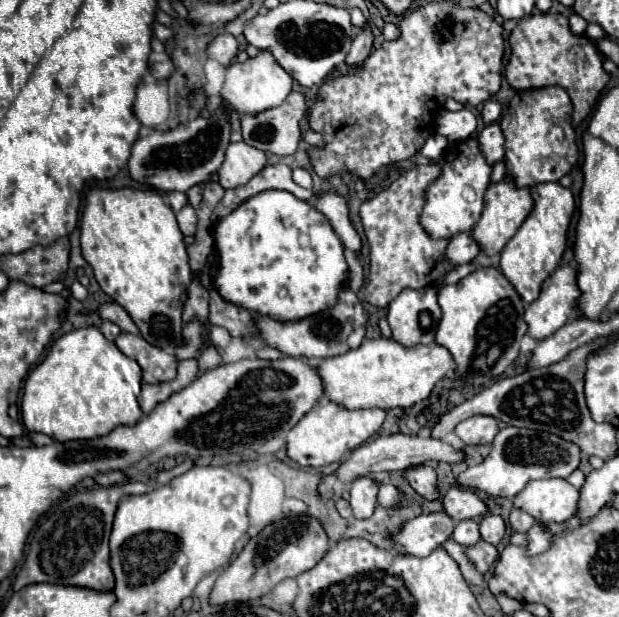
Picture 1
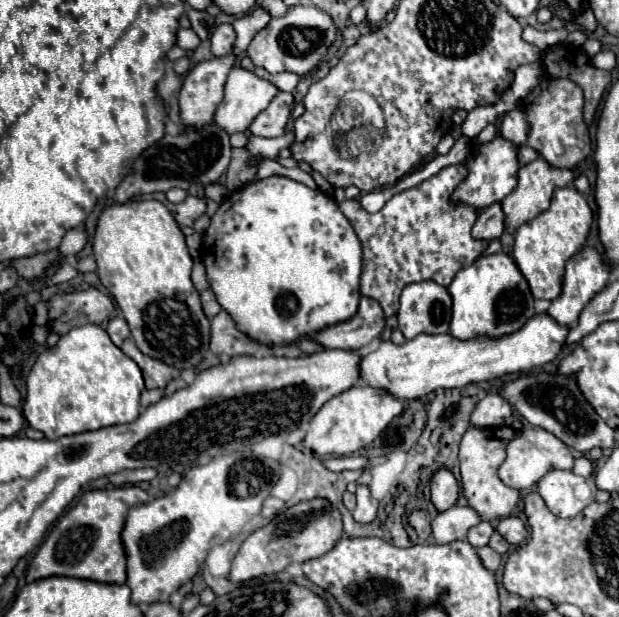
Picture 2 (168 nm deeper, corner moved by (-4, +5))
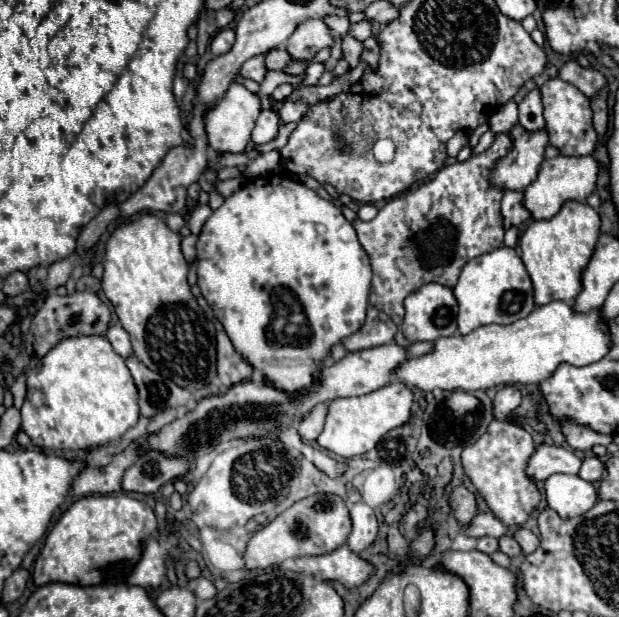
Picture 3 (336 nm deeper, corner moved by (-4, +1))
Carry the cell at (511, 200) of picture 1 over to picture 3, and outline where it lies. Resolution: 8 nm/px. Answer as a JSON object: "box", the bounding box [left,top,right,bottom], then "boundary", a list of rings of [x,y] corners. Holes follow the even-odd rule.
{"box":[524,156,598,220],"boundary":[[[556,156],[544,160],[540,176],[524,190],[524,206],[532,212],[534,220],[548,220],[562,208],[564,202],[584,202],[596,188],[598,162],[592,156]]]}

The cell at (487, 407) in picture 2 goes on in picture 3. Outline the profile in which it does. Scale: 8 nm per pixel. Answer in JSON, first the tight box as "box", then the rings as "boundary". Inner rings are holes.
{"box":[494,384,522,420],"boundary":[[[514,384],[500,388],[494,398],[494,416],[498,420],[504,420],[520,402],[522,402],[522,394]]]}

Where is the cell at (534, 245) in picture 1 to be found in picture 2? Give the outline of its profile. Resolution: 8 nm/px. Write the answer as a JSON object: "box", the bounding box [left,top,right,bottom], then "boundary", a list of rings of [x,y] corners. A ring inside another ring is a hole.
{"box":[512,186,592,300],"boundary":[[[570,186],[570,188],[556,188],[552,206],[516,230],[512,256],[518,270],[528,280],[534,298],[552,300],[560,294],[564,264],[584,246],[590,224],[592,224],[592,210],[586,198],[576,188]]]}

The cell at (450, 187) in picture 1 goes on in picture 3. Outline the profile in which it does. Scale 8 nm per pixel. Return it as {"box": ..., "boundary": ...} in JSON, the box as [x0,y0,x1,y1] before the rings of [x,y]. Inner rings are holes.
{"box":[492,130,548,190],"boundary":[[[546,130],[522,132],[514,140],[512,152],[504,160],[498,160],[496,168],[492,170],[492,184],[504,190],[524,190],[536,180],[548,144]]]}

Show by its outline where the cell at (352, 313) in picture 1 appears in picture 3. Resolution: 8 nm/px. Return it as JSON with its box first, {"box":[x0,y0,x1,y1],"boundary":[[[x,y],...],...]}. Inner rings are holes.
{"box":[342,308,398,352],"boundary":[[[370,308],[364,326],[356,334],[348,336],[342,344],[346,346],[348,352],[376,348],[376,346],[392,342],[396,330],[398,330],[398,326],[390,320],[388,314],[384,314],[384,312],[376,310],[376,308]]]}

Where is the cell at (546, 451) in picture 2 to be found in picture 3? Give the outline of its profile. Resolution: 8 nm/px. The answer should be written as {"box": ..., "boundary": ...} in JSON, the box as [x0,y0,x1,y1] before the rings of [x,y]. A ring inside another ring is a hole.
{"box":[528,446,582,480],"boundary":[[[540,446],[528,460],[528,476],[534,480],[546,480],[552,474],[578,474],[582,460],[562,446]]]}

